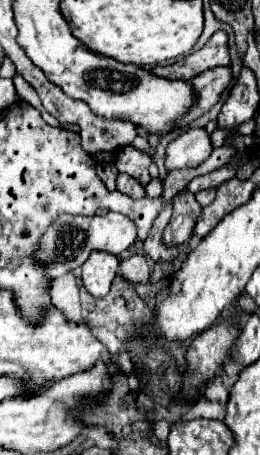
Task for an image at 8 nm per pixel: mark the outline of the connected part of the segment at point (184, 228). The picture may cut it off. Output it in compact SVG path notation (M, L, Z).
M180 195L174 199L174 213L172 213L172 219L168 223L168 227L164 229L164 237L162 241L166 245L182 245L184 241L190 239L192 231L194 231L194 225L196 225L196 219L200 217L202 213L202 207L200 203L194 199L194 195Z

